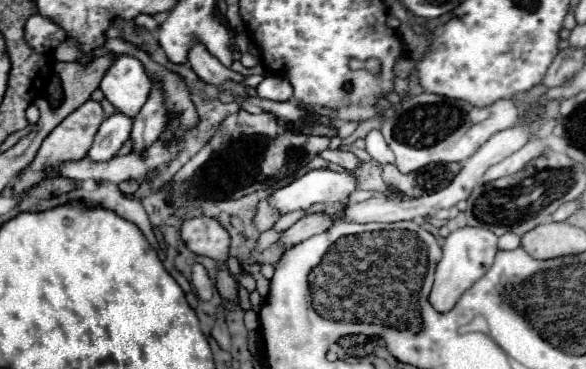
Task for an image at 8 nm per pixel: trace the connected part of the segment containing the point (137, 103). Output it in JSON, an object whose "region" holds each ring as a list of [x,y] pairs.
{"region":[[[115,55],[99,89],[121,113],[135,117],[147,101],[151,81],[139,59],[133,55]]]}

